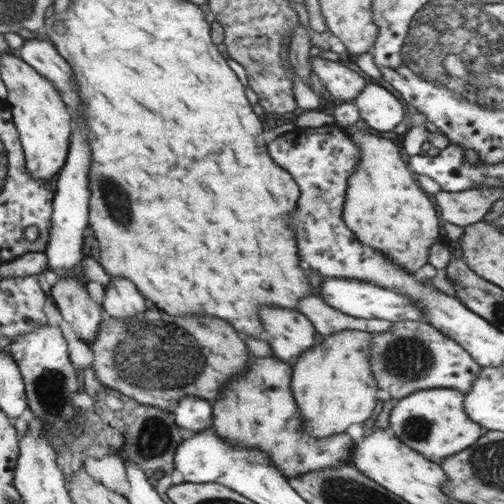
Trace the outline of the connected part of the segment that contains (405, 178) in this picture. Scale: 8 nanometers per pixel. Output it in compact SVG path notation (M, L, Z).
M355 124L342 128L360 151L360 162L347 182L345 203L341 214L345 225L362 244L380 250L387 259L394 261L407 273L419 274L422 266L428 263L430 246L436 243L436 238L440 236L440 224L434 203L428 198L428 193L420 187L416 175L404 163L401 148L392 142L392 137L384 138L379 133L370 134L370 131L358 130Z

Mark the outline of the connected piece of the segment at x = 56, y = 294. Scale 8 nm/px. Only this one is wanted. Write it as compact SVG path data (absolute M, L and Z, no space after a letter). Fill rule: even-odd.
M75 278L59 279L51 288L51 311L55 319L70 323L74 334L89 344L96 338L102 320L102 307L98 305L87 286Z

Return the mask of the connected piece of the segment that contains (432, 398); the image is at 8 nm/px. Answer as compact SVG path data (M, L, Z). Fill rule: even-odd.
M454 389L418 390L395 402L389 416L389 429L402 444L427 459L452 456L476 444L484 434L484 429L465 413L464 398L464 393Z

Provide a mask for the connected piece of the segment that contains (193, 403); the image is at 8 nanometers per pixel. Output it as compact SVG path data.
M189 396L182 398L177 405L173 413L178 427L192 431L194 434L213 428L211 402L196 398L196 396Z

